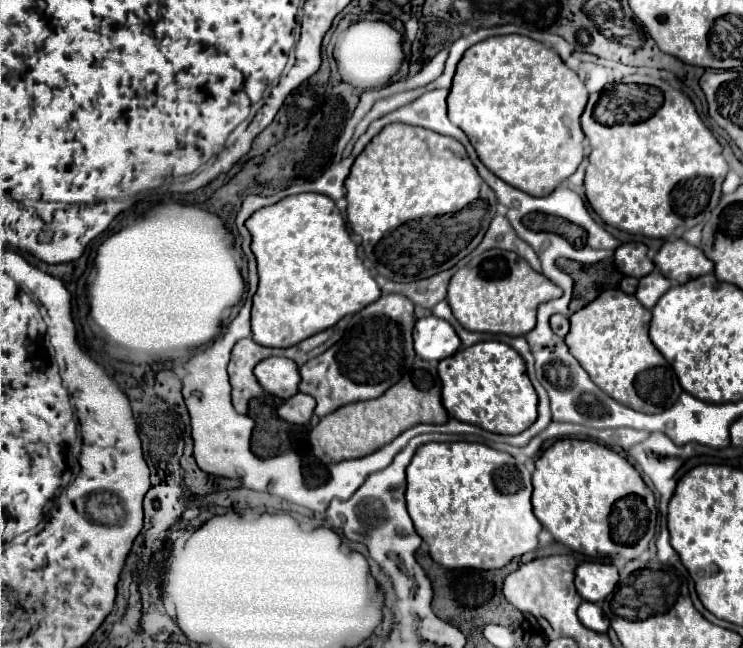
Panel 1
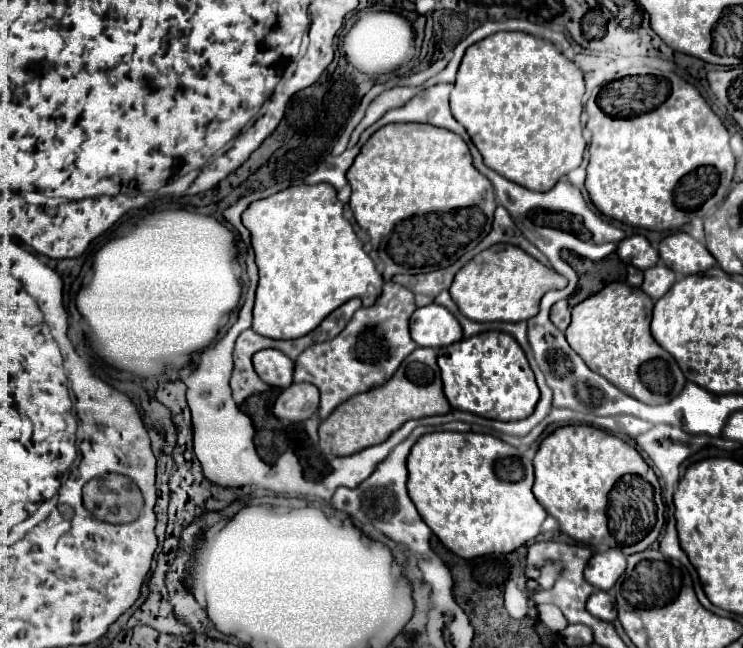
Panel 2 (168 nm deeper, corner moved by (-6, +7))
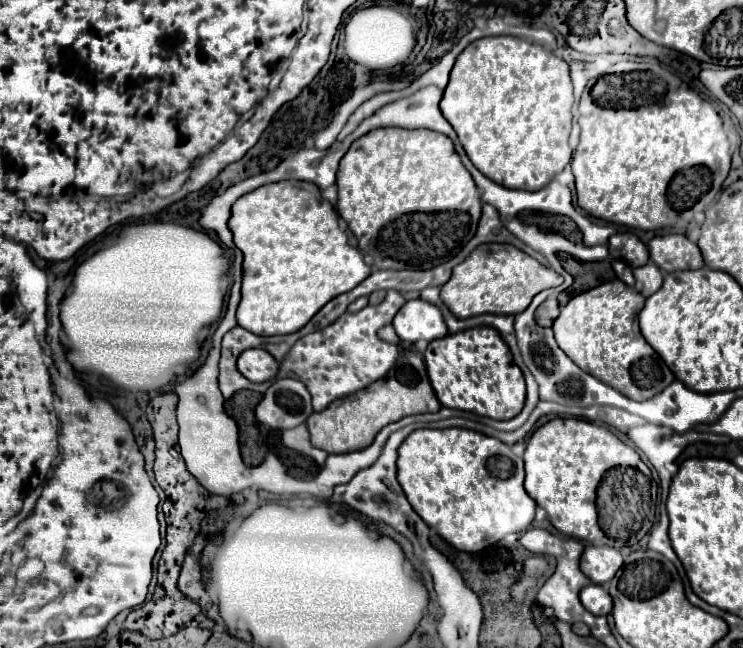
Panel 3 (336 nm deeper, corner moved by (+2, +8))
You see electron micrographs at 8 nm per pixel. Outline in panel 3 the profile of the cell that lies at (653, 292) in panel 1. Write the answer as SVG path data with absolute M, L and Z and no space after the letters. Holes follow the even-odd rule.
M653 262L645 264L643 268L635 268L633 274L635 274L635 280L637 280L635 290L641 292L643 296L651 296L663 286L663 272Z

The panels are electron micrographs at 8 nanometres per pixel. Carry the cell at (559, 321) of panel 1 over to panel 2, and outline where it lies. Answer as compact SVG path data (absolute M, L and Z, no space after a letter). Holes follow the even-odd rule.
M563 299L563 301L557 301L557 303L551 307L549 319L551 319L551 323L553 323L557 329L561 329L561 331L567 329L569 319L571 319L571 309L569 309L569 305L567 305L565 299Z

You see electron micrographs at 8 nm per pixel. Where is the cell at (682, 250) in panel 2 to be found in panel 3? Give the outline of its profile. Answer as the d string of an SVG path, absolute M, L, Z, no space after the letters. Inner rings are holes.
M683 234L655 236L649 242L649 256L663 272L703 268L703 258L697 244L689 242Z

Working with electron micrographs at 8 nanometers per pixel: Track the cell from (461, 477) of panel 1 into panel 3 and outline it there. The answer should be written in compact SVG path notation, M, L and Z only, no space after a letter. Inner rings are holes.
M445 428L445 430L415 430L399 446L397 458L397 480L413 504L413 510L423 518L423 522L437 530L437 534L461 552L481 552L483 546L495 544L513 532L527 532L535 518L535 500L523 488L523 458L515 456L507 444L497 438L465 430L465 428Z

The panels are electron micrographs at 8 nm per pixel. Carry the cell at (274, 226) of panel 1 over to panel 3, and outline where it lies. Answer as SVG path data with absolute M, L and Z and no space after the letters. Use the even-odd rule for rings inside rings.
M275 182L241 196L233 204L229 228L235 246L243 252L243 298L237 310L237 322L261 336L301 330L331 298L349 292L371 274L371 268L363 262L363 254L349 246L347 234L339 228L339 216L331 202L321 198L319 188L309 182Z

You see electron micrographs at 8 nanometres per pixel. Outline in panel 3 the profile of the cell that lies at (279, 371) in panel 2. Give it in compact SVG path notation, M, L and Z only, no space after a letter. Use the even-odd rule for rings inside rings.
M249 348L237 360L239 372L251 382L267 382L277 376L277 360L263 348Z

